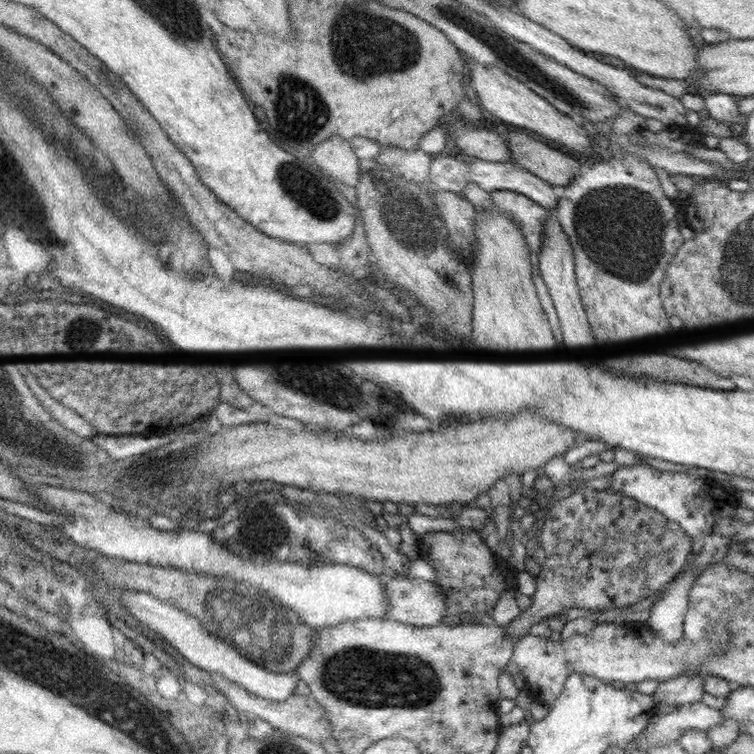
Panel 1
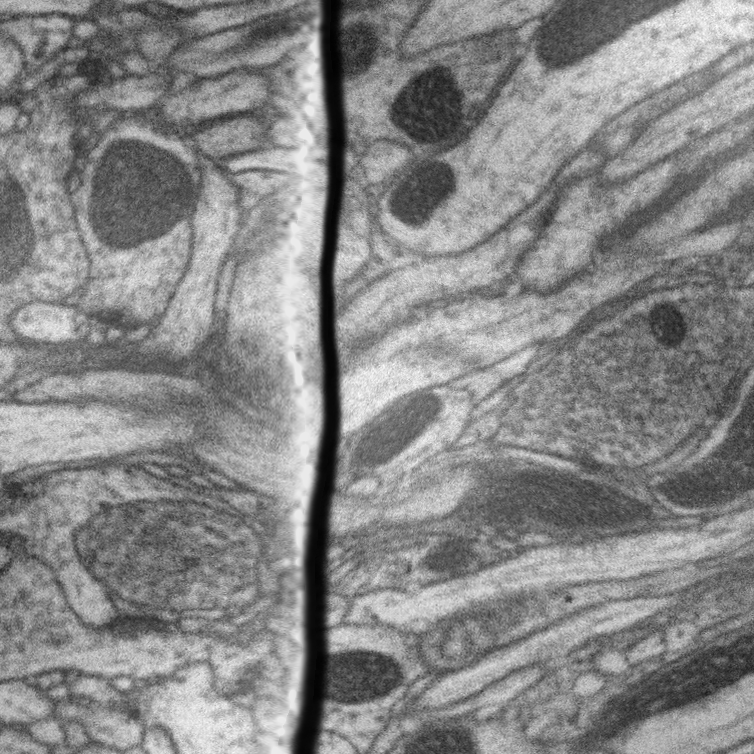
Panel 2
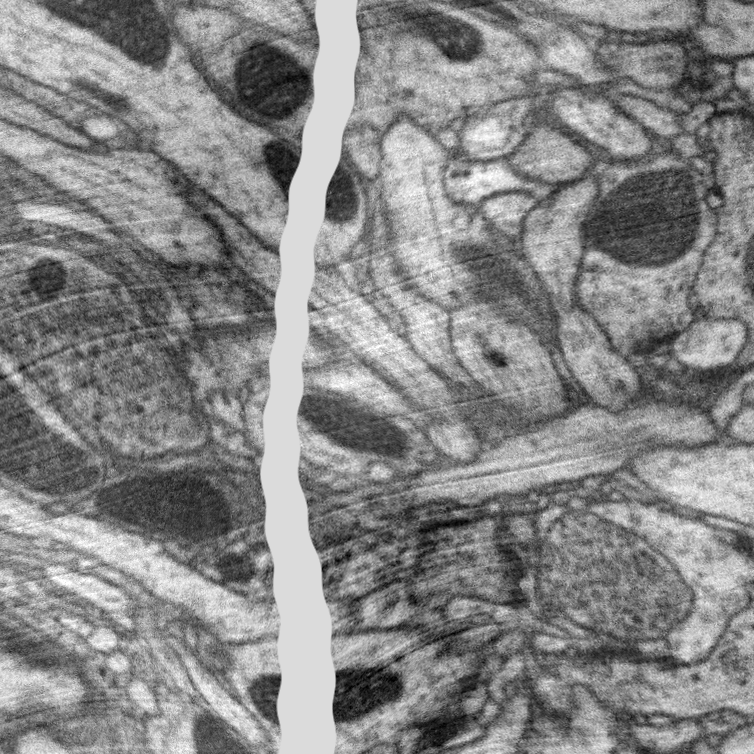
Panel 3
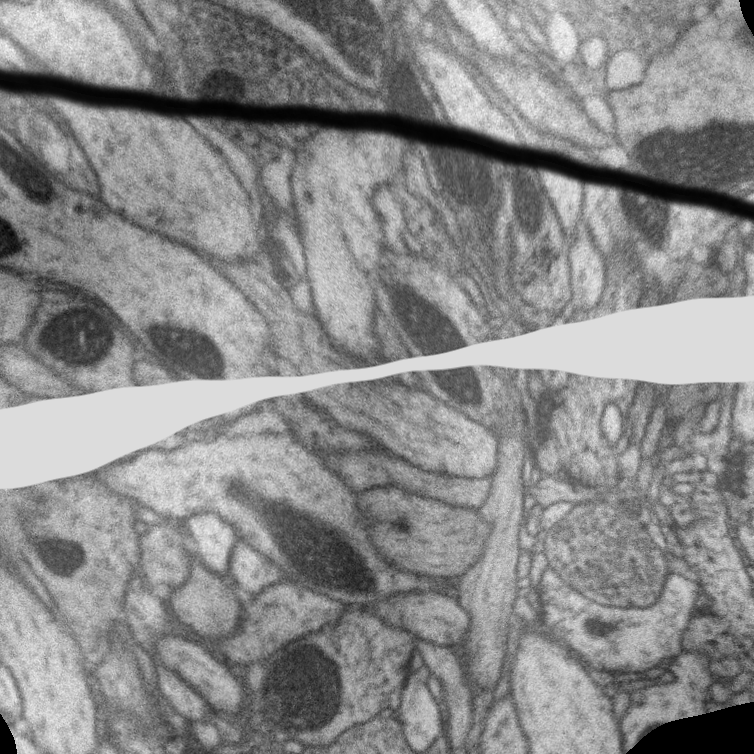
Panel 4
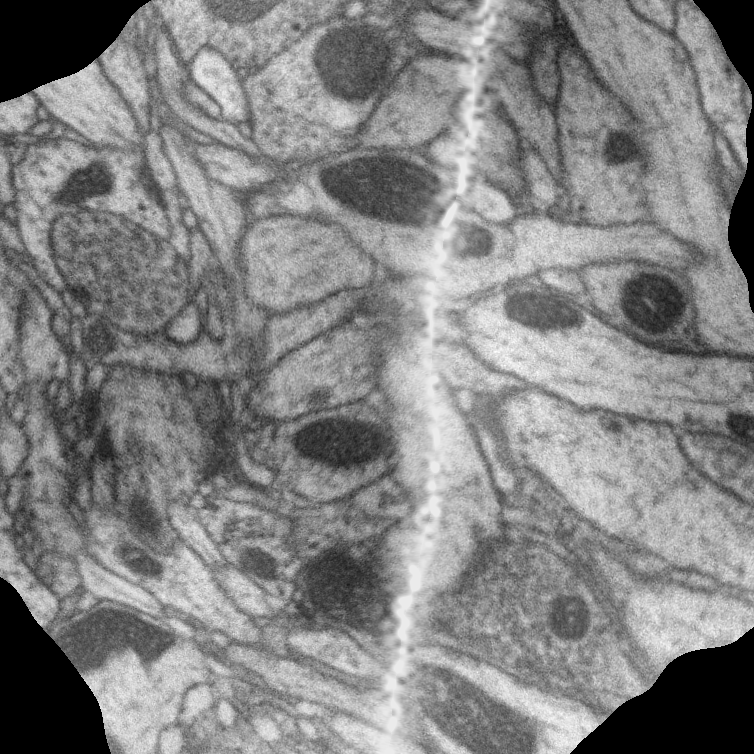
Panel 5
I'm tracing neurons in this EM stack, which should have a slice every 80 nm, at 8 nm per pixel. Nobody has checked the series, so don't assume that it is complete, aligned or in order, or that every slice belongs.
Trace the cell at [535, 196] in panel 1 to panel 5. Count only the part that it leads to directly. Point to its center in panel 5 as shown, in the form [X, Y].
[494, 205]

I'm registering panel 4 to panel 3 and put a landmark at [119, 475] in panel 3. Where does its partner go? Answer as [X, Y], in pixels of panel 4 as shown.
[380, 102]

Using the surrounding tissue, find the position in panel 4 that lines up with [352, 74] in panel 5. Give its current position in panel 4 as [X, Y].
[310, 676]

